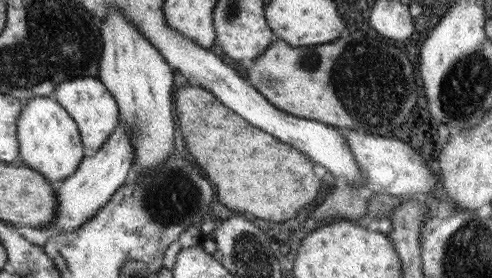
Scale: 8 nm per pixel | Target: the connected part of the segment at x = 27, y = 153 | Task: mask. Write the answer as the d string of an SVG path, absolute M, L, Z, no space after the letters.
M53 96L45 99L35 97L26 101L27 105L23 107L21 119L18 121L21 163L47 177L51 182L70 178L71 175L75 174L75 171L78 171L79 164L83 160L83 145L81 145L74 118Z

